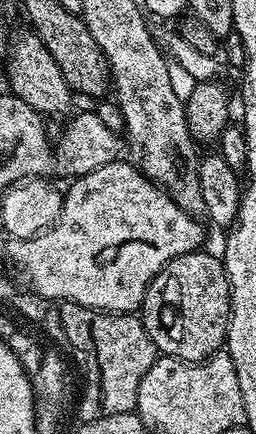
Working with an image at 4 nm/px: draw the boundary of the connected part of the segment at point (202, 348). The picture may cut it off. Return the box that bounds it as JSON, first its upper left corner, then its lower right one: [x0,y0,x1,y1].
[141,251,231,363]

